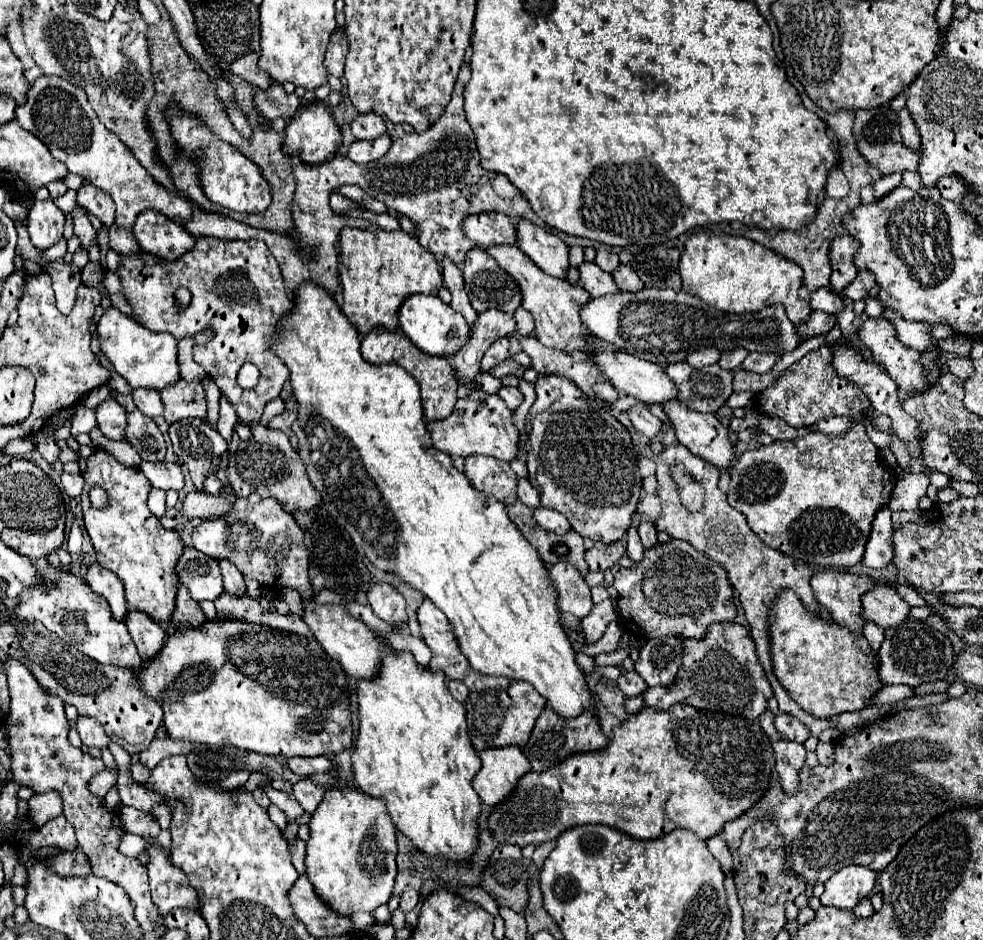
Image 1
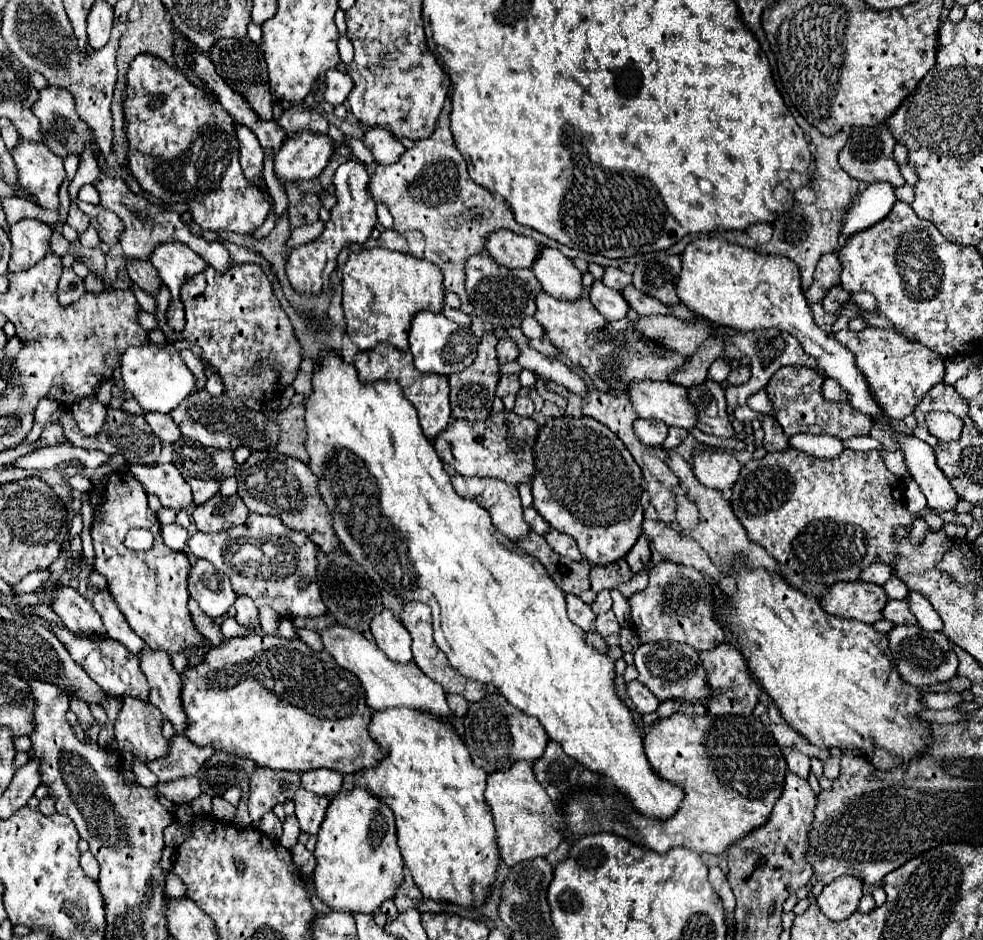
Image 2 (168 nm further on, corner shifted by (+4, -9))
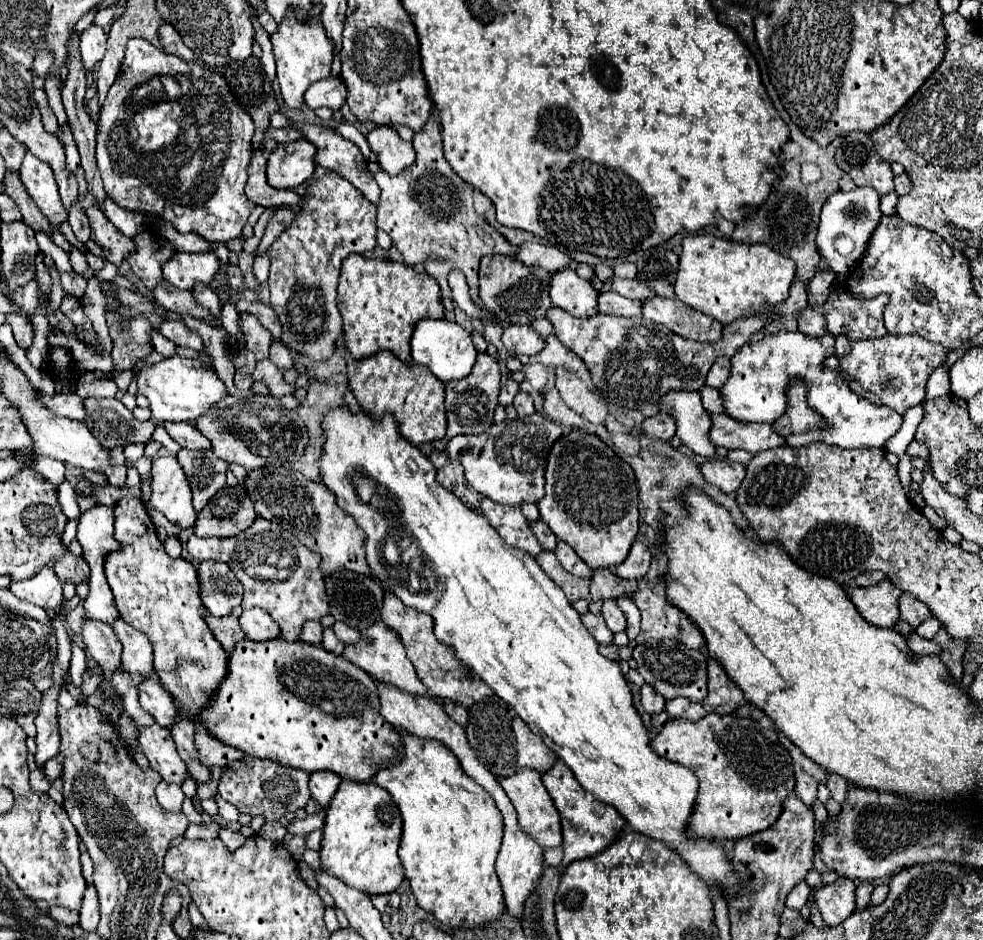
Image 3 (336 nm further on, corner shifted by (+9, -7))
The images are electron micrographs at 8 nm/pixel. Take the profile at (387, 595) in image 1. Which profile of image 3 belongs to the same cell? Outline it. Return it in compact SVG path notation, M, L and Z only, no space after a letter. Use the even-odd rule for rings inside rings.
M378 620L372 626L368 626L366 630L362 630L362 636L364 636L362 642L358 642L356 646L346 646L344 648L342 658L346 658L348 662L360 666L362 670L372 674L374 678L398 686L400 690L406 690L406 692L416 694L416 696L428 696L426 686L418 680L418 676L414 672L414 666L406 658L406 650L402 646L402 640L398 638L398 634L394 630L390 630L382 620Z

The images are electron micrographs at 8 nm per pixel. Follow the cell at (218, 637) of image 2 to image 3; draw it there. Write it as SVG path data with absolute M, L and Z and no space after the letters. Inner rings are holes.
M206 612L206 614L204 614L204 620L206 620L208 628L212 630L214 638L222 644L222 648L224 648L226 652L232 652L232 650L234 650L234 644L236 644L236 632L238 632L238 642L240 642L242 638L246 638L244 632L240 630L240 624L238 624L236 616L216 618L216 616L212 616L210 612Z

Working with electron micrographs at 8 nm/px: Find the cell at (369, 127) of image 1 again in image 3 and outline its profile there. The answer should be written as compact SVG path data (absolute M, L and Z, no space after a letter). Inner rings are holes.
M376 126L366 134L366 140L376 154L380 168L388 174L398 174L414 162L412 144L404 142L390 126Z

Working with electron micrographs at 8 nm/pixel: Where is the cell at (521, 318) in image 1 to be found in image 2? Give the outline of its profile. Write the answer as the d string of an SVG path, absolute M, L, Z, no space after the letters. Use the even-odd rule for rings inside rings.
M525 318L523 322L521 322L521 330L523 330L523 334L527 334L527 336L539 336L539 334L545 334L545 330L543 330L543 326L535 320L535 318Z

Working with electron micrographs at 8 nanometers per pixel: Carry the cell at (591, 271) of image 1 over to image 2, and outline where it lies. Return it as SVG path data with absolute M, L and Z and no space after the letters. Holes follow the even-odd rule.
M595 280L593 288L591 288L591 302L593 306L609 320L621 320L627 316L629 312L629 304L625 302L625 298L621 296L621 292L607 288L605 284L601 284L599 280Z

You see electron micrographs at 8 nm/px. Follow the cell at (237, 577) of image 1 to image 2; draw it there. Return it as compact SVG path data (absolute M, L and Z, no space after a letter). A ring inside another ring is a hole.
M239 596L235 602L237 608L237 624L245 628L259 626L259 608L253 604L253 600L247 600L247 596Z

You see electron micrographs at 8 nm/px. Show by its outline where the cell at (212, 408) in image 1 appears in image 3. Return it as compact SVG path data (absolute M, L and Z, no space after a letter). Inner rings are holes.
M152 330L152 346L154 346L154 350L158 352L158 354L162 354L162 356L176 356L176 344L174 342L170 342L168 338L164 338L162 334L158 334L158 330Z

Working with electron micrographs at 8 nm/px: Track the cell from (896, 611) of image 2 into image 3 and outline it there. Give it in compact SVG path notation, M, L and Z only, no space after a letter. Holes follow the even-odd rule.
M910 594L900 596L900 620L908 622L912 628L918 628L928 616L932 616L932 612L924 602L916 600Z

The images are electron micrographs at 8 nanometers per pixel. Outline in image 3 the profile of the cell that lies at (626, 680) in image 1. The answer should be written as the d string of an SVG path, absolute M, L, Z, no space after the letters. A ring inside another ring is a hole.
M644 684L642 688L640 688L640 702L642 702L642 708L648 712L648 714L654 714L654 712L662 712L664 710L664 698L656 692L656 690L652 690L652 686L648 686L648 684Z

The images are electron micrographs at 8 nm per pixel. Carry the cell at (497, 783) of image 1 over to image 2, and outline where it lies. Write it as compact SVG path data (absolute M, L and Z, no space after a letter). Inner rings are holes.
M515 762L505 772L489 774L485 798L493 810L501 858L507 866L515 866L517 862L523 862L523 860L547 856L563 840L561 830L559 830L561 828L561 816L557 814L545 788L535 778L533 764Z

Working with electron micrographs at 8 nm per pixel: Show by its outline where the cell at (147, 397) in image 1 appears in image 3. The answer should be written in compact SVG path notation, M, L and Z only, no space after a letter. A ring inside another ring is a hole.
M164 422L164 428L172 436L172 440L176 440L182 448L188 448L188 450L210 448L208 438L198 434L198 430L188 422Z

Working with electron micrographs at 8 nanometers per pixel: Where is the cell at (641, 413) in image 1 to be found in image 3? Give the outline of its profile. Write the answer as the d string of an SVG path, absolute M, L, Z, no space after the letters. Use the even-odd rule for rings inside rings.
M654 414L642 422L644 434L656 440L670 440L676 434L676 424L666 414Z

